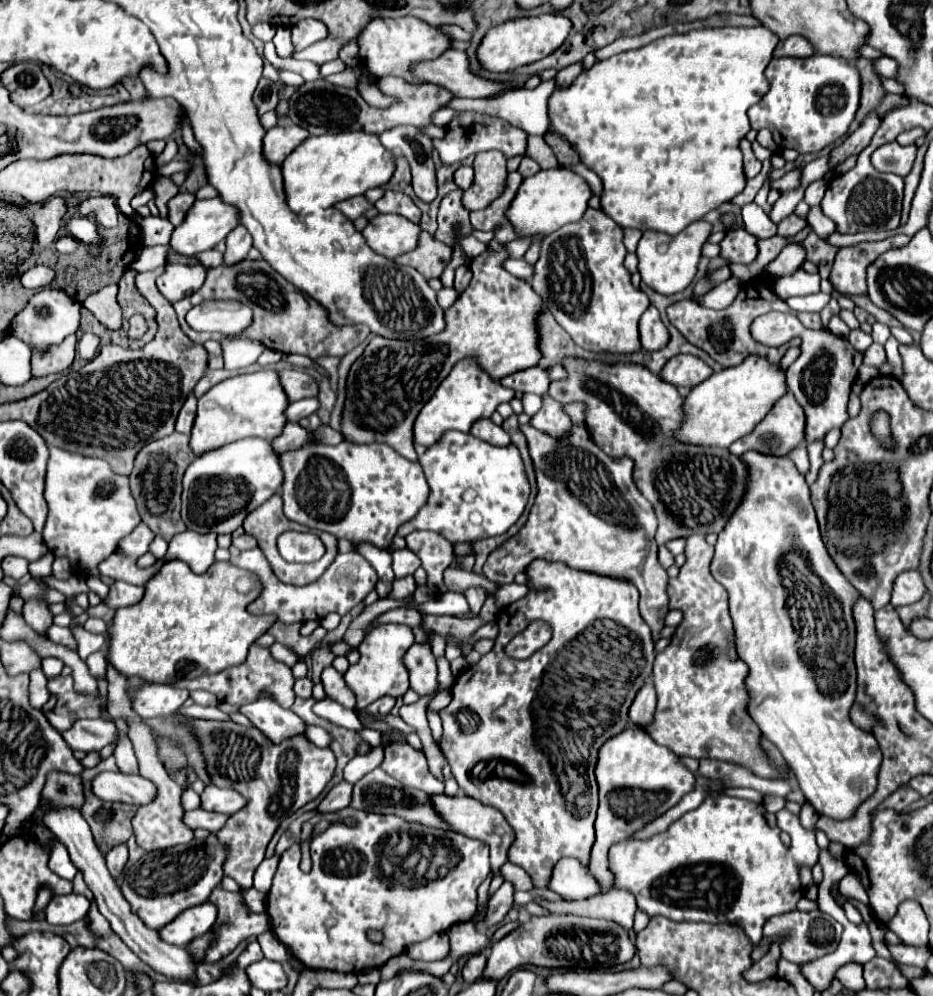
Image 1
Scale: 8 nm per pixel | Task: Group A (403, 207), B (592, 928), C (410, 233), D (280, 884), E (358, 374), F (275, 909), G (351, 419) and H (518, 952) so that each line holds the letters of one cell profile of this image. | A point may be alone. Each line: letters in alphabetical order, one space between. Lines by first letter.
A
B H
C
D F
E G

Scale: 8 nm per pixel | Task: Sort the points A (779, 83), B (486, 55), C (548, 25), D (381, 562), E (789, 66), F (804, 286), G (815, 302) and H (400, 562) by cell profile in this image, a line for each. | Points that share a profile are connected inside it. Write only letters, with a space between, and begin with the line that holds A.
A E
B C
D
F
G
H

